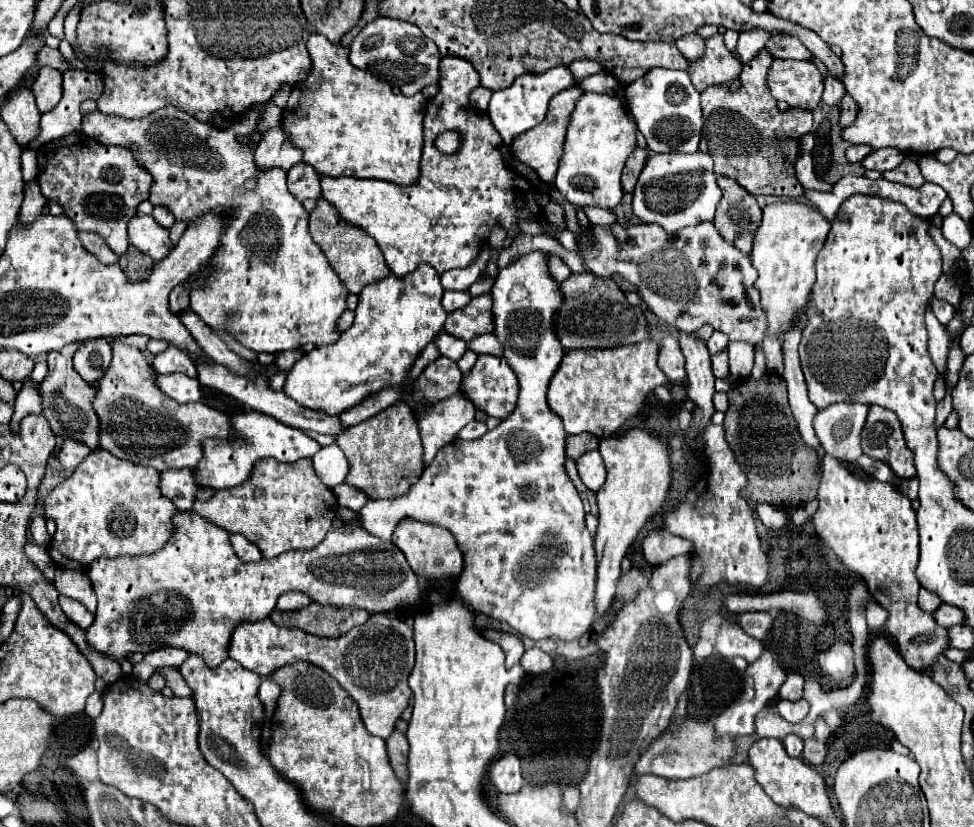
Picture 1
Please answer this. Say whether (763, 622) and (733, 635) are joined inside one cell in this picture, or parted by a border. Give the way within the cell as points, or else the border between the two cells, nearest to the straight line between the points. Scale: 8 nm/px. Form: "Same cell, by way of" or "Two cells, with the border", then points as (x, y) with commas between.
Two cells, with the border (736, 621), (738, 625), (747, 634), (749, 634), (749, 636), (757, 638), (757, 640), (762, 640), (766, 642)

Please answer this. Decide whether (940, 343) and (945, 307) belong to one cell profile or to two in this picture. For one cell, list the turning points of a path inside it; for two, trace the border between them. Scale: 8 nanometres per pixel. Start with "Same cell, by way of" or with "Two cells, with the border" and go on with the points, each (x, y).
Two cells, with the border (930, 307), (933, 311), (933, 314), (935, 314), (935, 316), (937, 317), (937, 320), (939, 320), (941, 324), (945, 325)

